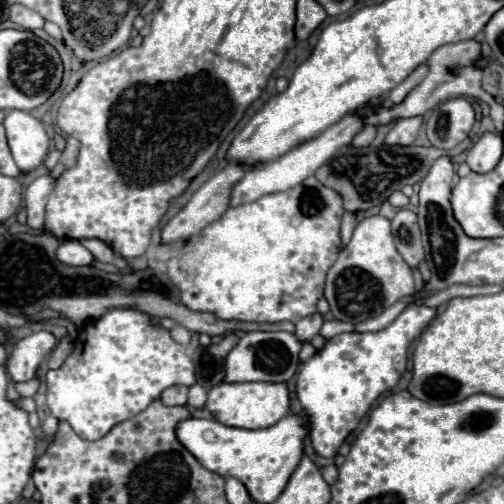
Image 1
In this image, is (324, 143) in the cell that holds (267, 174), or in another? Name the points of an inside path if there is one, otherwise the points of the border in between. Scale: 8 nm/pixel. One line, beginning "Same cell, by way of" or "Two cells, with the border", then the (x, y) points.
Same cell, by way of (300, 167)

